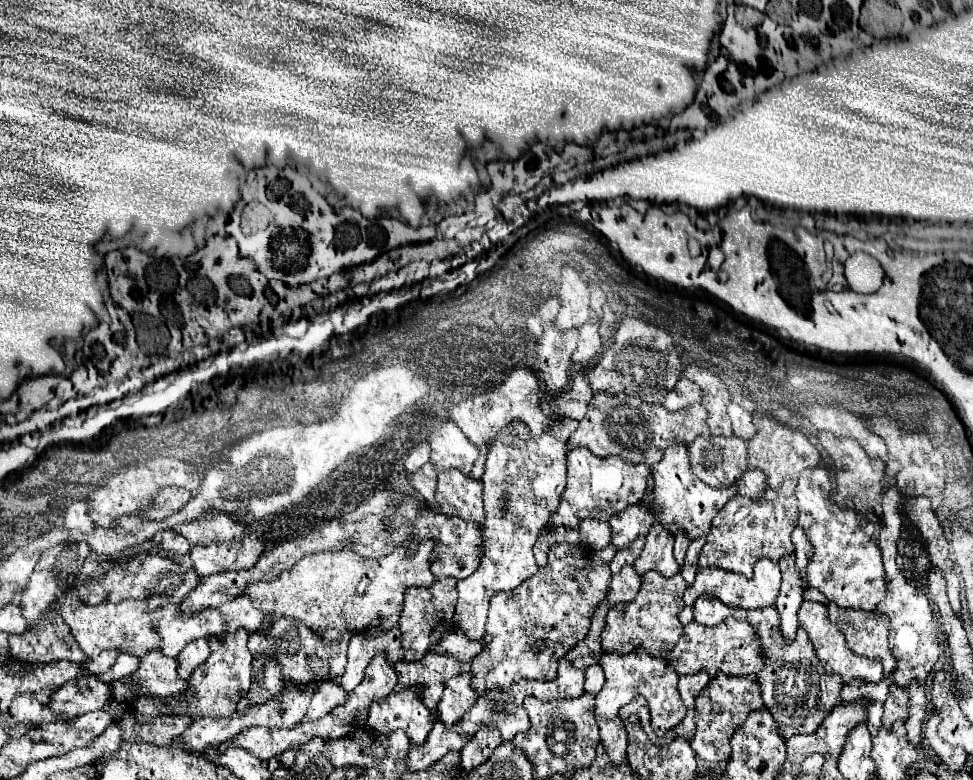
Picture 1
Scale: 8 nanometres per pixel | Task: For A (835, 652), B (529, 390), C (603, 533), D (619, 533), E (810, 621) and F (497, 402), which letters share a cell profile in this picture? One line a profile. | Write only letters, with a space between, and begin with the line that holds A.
A E
B F
C
D

